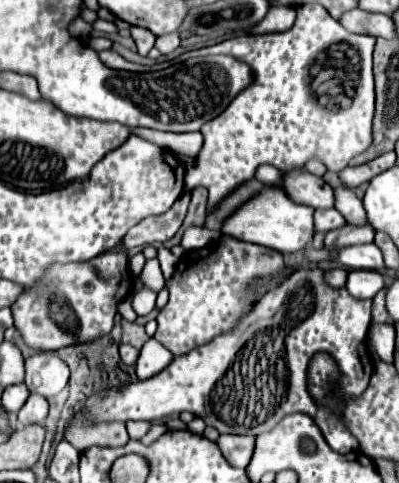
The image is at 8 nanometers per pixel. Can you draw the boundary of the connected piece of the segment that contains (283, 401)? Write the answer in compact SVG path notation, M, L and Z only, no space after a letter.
M304 267L294 271L286 283L268 291L266 297L248 313L234 331L224 333L222 337L214 337L214 341L202 345L202 349L190 351L186 357L174 357L174 361L154 375L152 379L130 383L124 387L102 389L94 393L76 415L84 415L90 423L108 423L108 421L156 421L172 413L190 411L196 417L204 419L206 425L218 429L218 433L230 435L252 435L258 437L274 429L286 415L290 413L306 413L320 427L326 443L336 453L350 453L358 449L358 441L354 435L346 431L342 421L334 417L324 407L318 407L306 389L306 373L308 363L314 353L326 351L330 353L340 367L340 391L346 397L358 397L366 387L374 371L374 357L368 351L366 337L372 323L372 299L360 300L350 297L346 289L332 289L322 279L324 271L318 267Z

